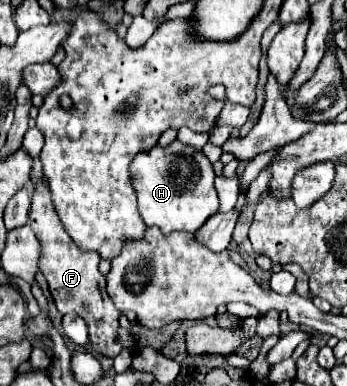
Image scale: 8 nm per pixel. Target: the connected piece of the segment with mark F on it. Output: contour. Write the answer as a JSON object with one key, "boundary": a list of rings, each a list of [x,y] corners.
{"boundary":[[[38,182],[32,192],[32,208],[30,208],[30,222],[28,222],[42,242],[42,274],[48,280],[50,294],[56,302],[56,308],[60,314],[76,312],[88,322],[90,328],[90,346],[94,352],[116,358],[122,352],[122,346],[116,342],[116,330],[118,330],[118,316],[120,312],[108,298],[104,290],[106,278],[100,274],[100,254],[96,252],[84,252],[80,250],[68,232],[64,230],[64,224],[60,224],[60,216],[56,214],[56,208],[52,206],[52,192],[48,190],[46,182]]]}

